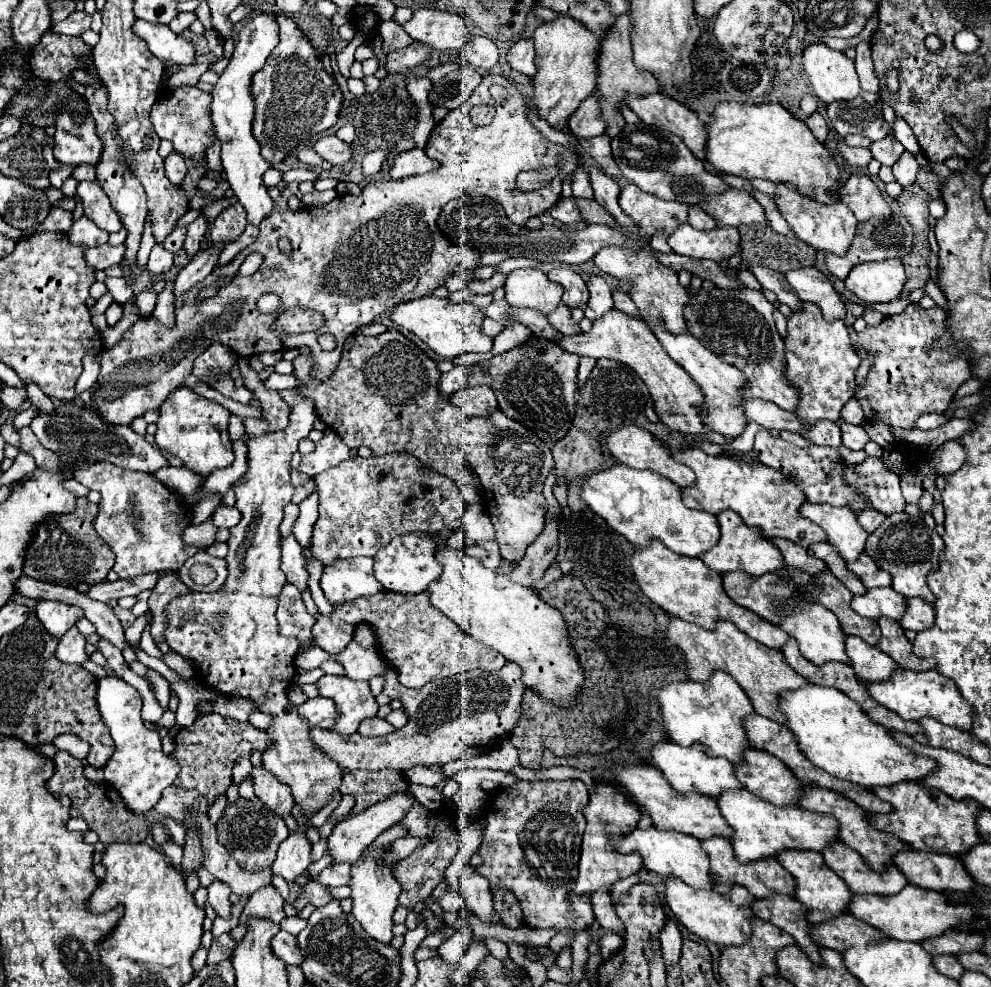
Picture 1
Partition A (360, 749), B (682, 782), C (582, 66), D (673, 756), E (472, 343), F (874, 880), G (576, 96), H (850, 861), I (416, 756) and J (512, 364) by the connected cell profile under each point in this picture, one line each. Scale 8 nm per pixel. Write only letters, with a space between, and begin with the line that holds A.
A I
B D
C G
E
F H
J

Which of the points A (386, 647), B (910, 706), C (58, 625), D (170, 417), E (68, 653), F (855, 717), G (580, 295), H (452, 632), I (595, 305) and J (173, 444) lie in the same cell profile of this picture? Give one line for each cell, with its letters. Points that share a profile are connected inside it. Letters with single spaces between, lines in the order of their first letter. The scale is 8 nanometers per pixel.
A H
B
C
D J
E
F
G
I

